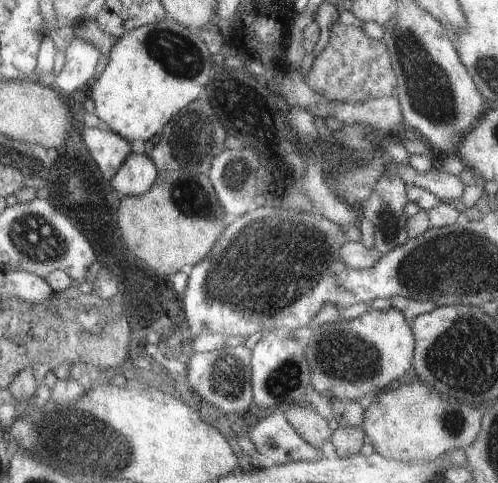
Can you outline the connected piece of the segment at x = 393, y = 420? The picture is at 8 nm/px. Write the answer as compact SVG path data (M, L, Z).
M413 382L394 389L387 387L384 390L376 390L372 403L364 412L361 428L365 437L371 439L375 452L385 458L400 461L434 460L450 450L468 448L480 431L481 419L482 412L476 406L462 404L458 399L442 398L436 392L430 392L430 388L426 388L424 384Z

